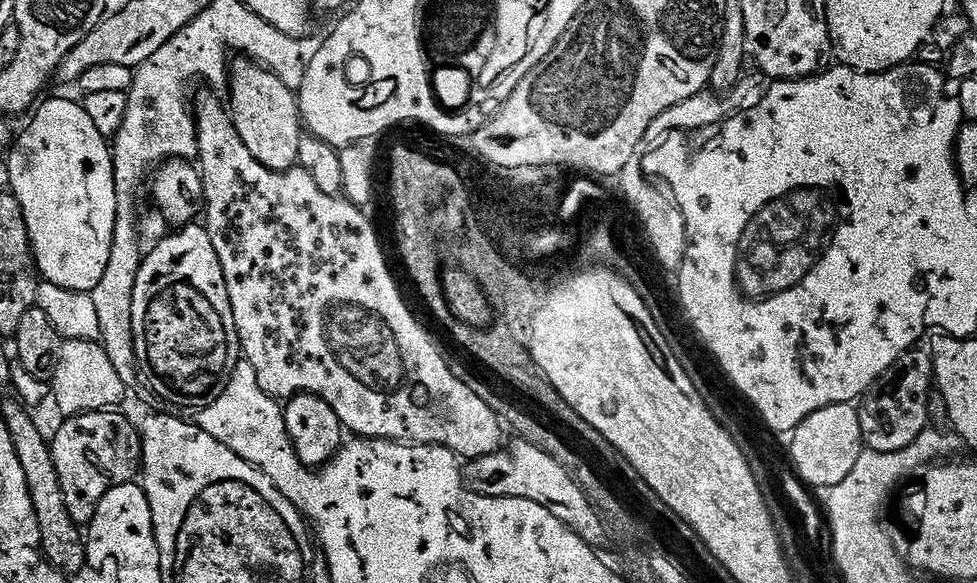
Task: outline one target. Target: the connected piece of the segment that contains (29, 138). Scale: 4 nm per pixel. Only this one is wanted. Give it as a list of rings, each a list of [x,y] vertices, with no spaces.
[[[48,100],[44,105],[42,104],[35,109],[36,117],[29,122],[28,129],[21,136],[19,134],[15,137],[7,153],[6,161],[10,168],[8,188],[22,206],[39,275],[47,283],[49,280],[52,288],[91,294],[106,273],[114,238],[113,149],[90,120],[83,103],[76,101],[75,104],[72,100]]]

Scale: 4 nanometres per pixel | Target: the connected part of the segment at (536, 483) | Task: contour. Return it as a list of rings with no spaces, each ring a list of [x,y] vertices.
[[[519,438],[513,441],[509,448],[507,445],[501,451],[467,461],[462,468],[464,486],[479,496],[526,498],[530,502],[538,502],[538,506],[546,506],[558,522],[581,536],[586,543],[600,546],[603,540],[605,542],[606,531],[601,513],[588,500],[575,477],[537,446]]]

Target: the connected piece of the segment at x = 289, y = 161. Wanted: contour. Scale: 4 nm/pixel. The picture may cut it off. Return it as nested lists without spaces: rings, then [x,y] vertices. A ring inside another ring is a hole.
[[[233,59],[230,64],[230,111],[242,142],[246,142],[246,150],[250,150],[250,154],[254,154],[262,166],[275,172],[297,167],[299,142],[306,135],[300,119],[297,93],[288,89],[285,81],[256,60],[236,59],[240,60]]]

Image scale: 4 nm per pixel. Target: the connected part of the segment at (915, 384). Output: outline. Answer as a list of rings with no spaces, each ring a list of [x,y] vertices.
[[[924,355],[909,356],[893,363],[890,368],[886,369],[884,375],[880,377],[874,391],[863,397],[862,405],[864,404],[864,408],[861,407],[859,409],[859,414],[865,445],[874,452],[893,452],[894,450],[908,448],[910,442],[917,440],[929,427],[927,399],[933,389],[934,382],[930,378],[928,362],[924,359]]]

